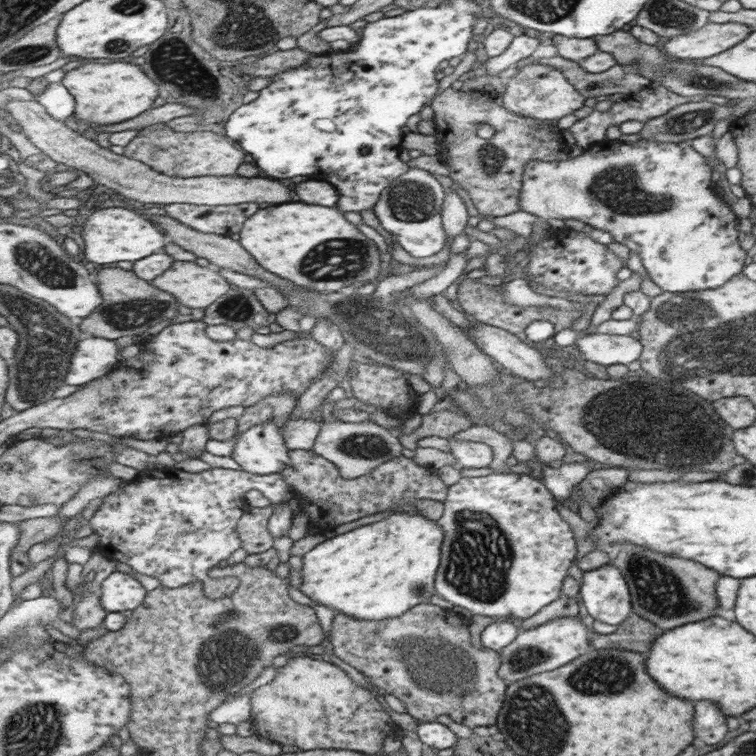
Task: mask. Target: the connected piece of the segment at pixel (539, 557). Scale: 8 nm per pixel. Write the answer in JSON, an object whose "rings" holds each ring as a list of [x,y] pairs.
{"rings":[[[511,471],[461,477],[455,484],[448,486],[447,496],[442,502],[442,515],[436,520],[441,522],[441,528],[445,530],[445,550],[440,550],[441,570],[437,570],[439,597],[453,606],[469,610],[475,616],[513,616],[521,620],[557,600],[562,593],[565,572],[577,552],[573,532],[567,522],[559,518],[553,497],[539,479]]]}

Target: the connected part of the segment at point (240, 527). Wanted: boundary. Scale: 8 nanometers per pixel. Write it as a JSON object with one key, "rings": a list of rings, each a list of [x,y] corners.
{"rings":[[[272,504],[263,509],[250,508],[248,513],[240,517],[236,530],[240,535],[240,549],[247,554],[259,554],[272,547],[273,538],[266,529],[267,519],[273,513],[272,508]]]}

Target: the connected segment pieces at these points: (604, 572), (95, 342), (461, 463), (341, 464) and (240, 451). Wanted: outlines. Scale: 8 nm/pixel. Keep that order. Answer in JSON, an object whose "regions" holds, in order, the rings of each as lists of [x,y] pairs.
{"regions":[[[[611,561],[605,566],[584,571],[578,593],[585,612],[608,625],[623,622],[631,610],[627,583]]],[[[89,336],[83,339],[73,354],[66,384],[76,389],[109,375],[118,365],[119,351],[117,342],[108,338]]],[[[447,437],[447,446],[458,468],[485,468],[491,462],[491,448],[481,442]]],[[[360,418],[349,423],[341,421],[320,423],[311,449],[338,467],[340,474],[346,479],[352,479],[367,474],[376,466],[398,457],[401,455],[402,447],[397,435],[390,429],[385,429],[373,421],[361,421]]],[[[273,419],[247,428],[238,433],[230,457],[245,472],[257,475],[279,473],[289,464],[288,448],[284,445],[283,437],[279,435],[279,426]]]]}

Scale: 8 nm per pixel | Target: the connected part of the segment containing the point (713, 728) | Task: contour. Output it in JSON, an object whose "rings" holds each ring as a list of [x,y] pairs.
{"rings":[[[699,700],[695,702],[693,710],[697,710],[697,738],[699,740],[703,740],[705,744],[715,744],[727,734],[725,718],[713,702]]]}

